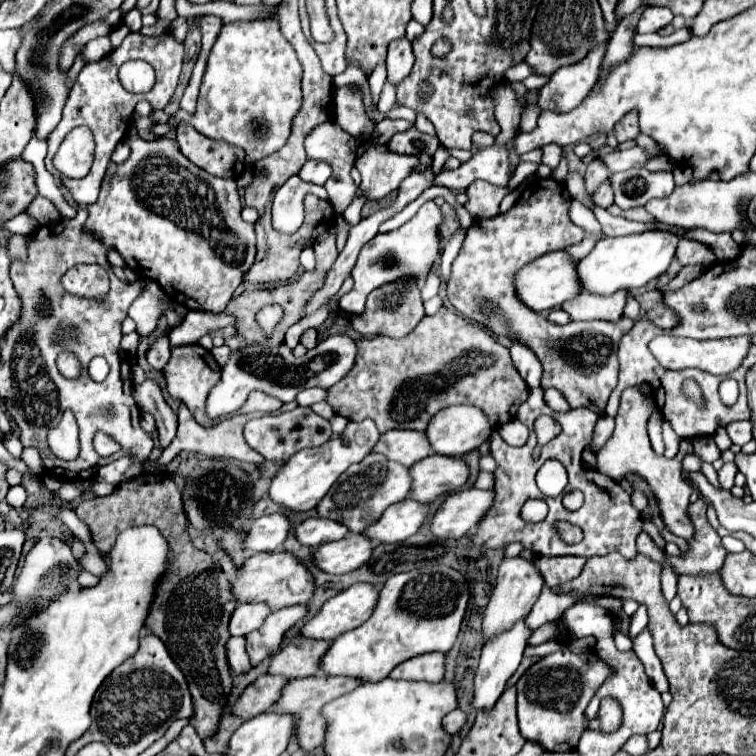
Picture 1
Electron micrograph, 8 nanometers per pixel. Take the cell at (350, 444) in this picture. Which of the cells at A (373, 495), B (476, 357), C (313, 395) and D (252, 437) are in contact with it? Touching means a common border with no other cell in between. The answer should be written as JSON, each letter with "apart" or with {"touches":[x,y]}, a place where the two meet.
{"A":{"touches":[339,477]},"B":{"touches":[369,419]},"C":"apart","D":{"touches":[306,447]}}

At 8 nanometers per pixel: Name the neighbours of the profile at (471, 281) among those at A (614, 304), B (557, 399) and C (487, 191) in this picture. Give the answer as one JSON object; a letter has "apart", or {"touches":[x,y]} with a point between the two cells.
{"A":{"touches":[596,319]},"B":{"touches":[561,393]},"C":{"touches":[486,218]}}

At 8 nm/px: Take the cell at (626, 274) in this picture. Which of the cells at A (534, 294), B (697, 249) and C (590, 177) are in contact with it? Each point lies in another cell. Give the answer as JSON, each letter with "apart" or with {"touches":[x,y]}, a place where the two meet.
{"A":{"touches":[577,278]},"B":{"touches":[676,247]},"C":"apart"}

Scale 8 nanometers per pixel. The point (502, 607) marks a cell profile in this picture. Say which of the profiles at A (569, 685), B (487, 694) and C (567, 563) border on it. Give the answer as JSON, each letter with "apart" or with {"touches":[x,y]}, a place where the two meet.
{"A":"apart","B":{"touches":[504,631]},"C":{"touches":[539,571]}}

